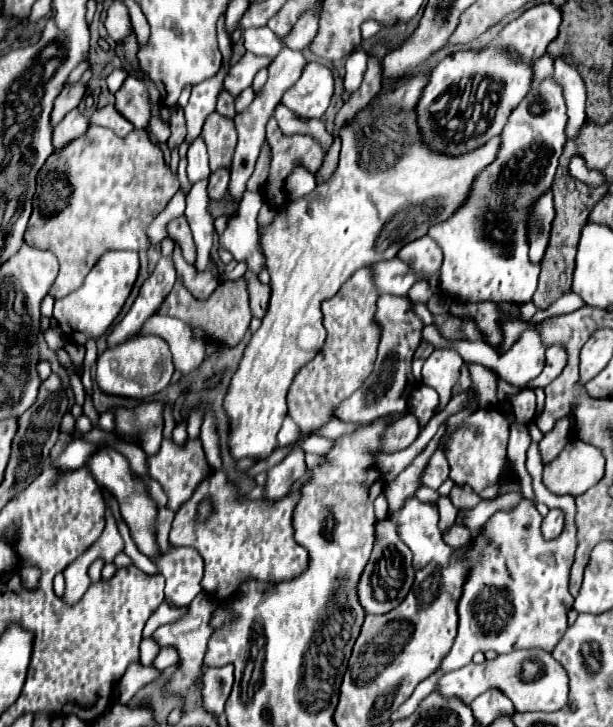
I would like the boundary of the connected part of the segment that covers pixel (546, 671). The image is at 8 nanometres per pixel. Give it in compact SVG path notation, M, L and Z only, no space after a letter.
M527 649L527 651L513 651L507 655L497 655L493 661L483 661L479 665L469 663L457 671L443 675L437 683L437 691L445 697L461 697L463 703L471 703L475 695L481 695L489 687L499 687L515 705L515 711L557 711L567 703L567 673L565 669L553 659L551 653L541 649Z

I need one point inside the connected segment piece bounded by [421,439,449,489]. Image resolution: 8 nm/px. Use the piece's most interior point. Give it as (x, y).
(437, 471)

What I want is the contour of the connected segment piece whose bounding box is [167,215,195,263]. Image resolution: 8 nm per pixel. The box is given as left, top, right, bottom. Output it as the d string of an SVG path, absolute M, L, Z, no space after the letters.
M183 215L177 219L171 219L167 223L167 237L179 243L179 247L183 251L183 259L187 263L195 263L195 243L193 243L187 219Z

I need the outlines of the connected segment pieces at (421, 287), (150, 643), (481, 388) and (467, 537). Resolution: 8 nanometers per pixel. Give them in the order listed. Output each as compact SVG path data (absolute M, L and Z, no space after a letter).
M419 281L410 288L407 296L412 302L427 303L433 297L433 291L427 281Z
M143 638L139 649L141 649L141 663L143 665L151 665L160 651L159 646L152 638Z
M467 363L467 367L469 367L469 375L471 375L471 385L475 387L475 391L479 395L477 409L495 407L499 403L497 401L497 385L499 385L497 371L477 365L477 363Z
M455 523L445 535L443 535L445 543L451 547L465 547L471 541L471 531L467 531L465 527L459 527L459 523Z

